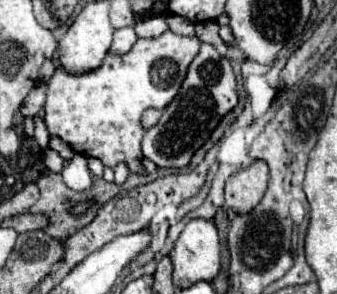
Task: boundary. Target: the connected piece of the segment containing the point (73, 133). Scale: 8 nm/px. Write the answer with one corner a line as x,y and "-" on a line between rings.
165,31
157,39
139,39
133,49
125,55
107,55
103,65
95,71
83,73
83,75
69,75
63,69
55,71
55,75
47,81
47,101
45,101
45,125
49,129
51,137
63,139
75,153
85,157
97,157
105,167
115,169
119,163
125,163
131,173
147,173
143,167
143,151
141,151
141,139
143,139
143,125
141,115
145,109
165,109
177,95
183,79
187,73
189,63
199,51
199,39
197,37
183,37
173,31

